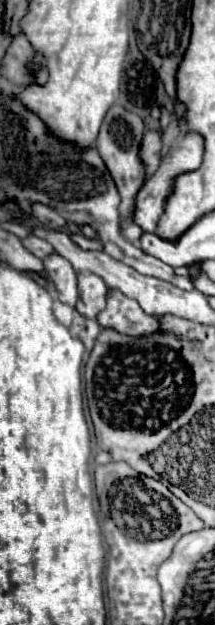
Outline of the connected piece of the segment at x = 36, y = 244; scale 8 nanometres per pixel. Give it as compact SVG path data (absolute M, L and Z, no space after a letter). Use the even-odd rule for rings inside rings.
M35 235L25 237L25 239L23 239L23 247L25 247L25 249L31 249L31 253L35 253L35 257L43 257L43 259L45 259L49 253L53 253L53 247L51 247L47 241L43 241L43 239L35 237Z

